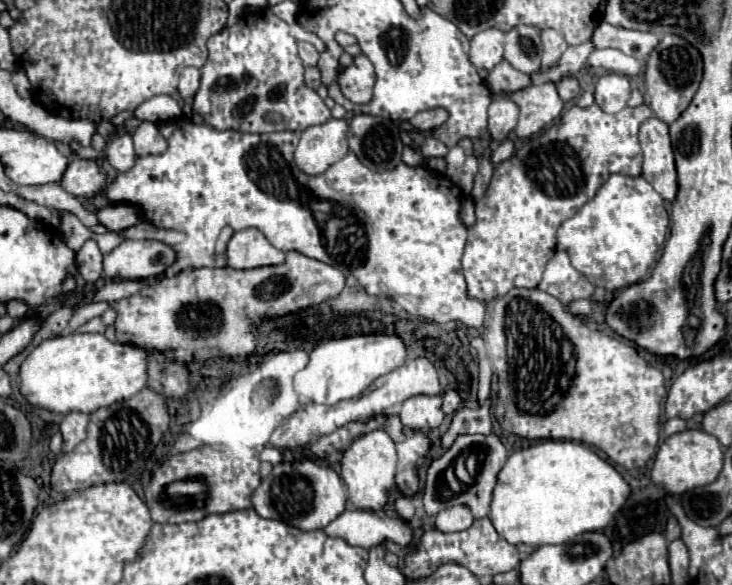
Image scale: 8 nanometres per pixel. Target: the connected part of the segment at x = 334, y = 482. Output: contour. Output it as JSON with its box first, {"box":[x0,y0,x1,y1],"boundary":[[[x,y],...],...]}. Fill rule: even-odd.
{"box":[251,459,347,531],"boundary":[[[307,459],[299,463],[275,465],[269,477],[265,477],[257,491],[253,491],[251,503],[257,515],[265,519],[277,519],[303,531],[313,531],[327,527],[337,515],[345,511],[347,493],[341,477],[331,467],[323,467]]]}

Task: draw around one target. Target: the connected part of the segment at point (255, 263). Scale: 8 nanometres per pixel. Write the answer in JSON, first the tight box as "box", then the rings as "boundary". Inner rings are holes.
{"box":[227,227,285,269],"boundary":[[[253,227],[233,233],[227,245],[227,265],[233,269],[279,265],[283,261],[285,261],[285,253],[275,249],[265,239],[265,235]]]}

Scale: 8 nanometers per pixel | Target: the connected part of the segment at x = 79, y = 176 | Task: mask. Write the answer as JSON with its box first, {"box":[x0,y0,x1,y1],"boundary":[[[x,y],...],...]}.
{"box":[61,159,107,197],"boundary":[[[73,159],[61,177],[61,187],[75,197],[93,197],[103,191],[105,183],[107,179],[99,171],[97,163],[89,159]]]}

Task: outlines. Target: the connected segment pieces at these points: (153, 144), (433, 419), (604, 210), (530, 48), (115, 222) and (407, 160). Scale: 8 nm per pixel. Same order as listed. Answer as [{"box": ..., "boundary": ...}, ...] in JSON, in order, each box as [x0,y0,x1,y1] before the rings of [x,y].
[{"box":[133,121,167,157],"boundary":[[[143,121],[137,131],[133,133],[133,143],[135,143],[135,153],[137,157],[145,155],[161,155],[167,151],[167,141],[159,133],[155,123]]]},{"box":[401,395,443,433],"boundary":[[[417,395],[403,403],[401,407],[401,423],[415,431],[429,433],[443,423],[441,411],[441,395]]]},{"box":[557,175,669,289],"boundary":[[[611,175],[597,191],[597,195],[585,203],[571,219],[563,221],[557,229],[557,249],[567,251],[571,263],[577,271],[581,271],[593,285],[607,287],[607,289],[623,289],[627,285],[637,283],[647,269],[653,265],[661,245],[665,243],[669,229],[669,215],[665,209],[665,201],[661,195],[639,175],[639,177],[625,177],[625,175]]]},{"box":[505,25,541,75],"boundary":[[[517,25],[505,33],[505,59],[519,71],[533,75],[541,69],[541,29]]]},{"box":[97,205,141,231],"boundary":[[[109,205],[101,211],[97,211],[97,217],[105,227],[109,227],[113,231],[121,231],[121,229],[131,227],[141,221],[141,217],[133,205]]]},{"box":[403,147,423,167],"boundary":[[[405,147],[403,151],[403,163],[409,167],[421,167],[423,165],[423,155],[411,147]]]}]

